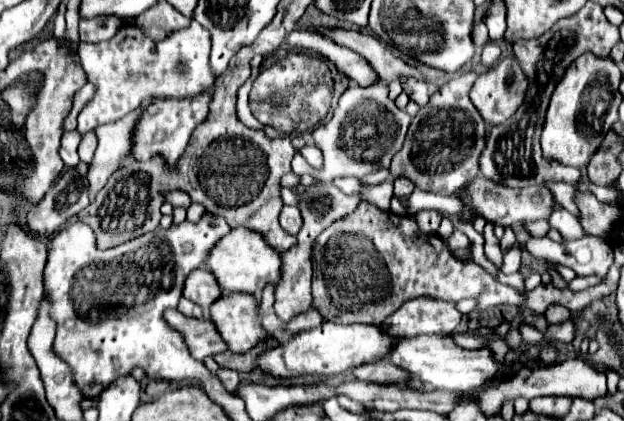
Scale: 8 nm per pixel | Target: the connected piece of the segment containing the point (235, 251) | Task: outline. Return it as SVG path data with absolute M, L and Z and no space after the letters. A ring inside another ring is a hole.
M238 227L232 229L226 237L222 237L216 247L210 251L210 257L206 261L206 267L216 275L220 287L230 293L230 291L242 291L242 293L252 293L260 295L266 285L278 285L280 275L282 275L282 259L280 251L268 247L264 237L260 233Z

